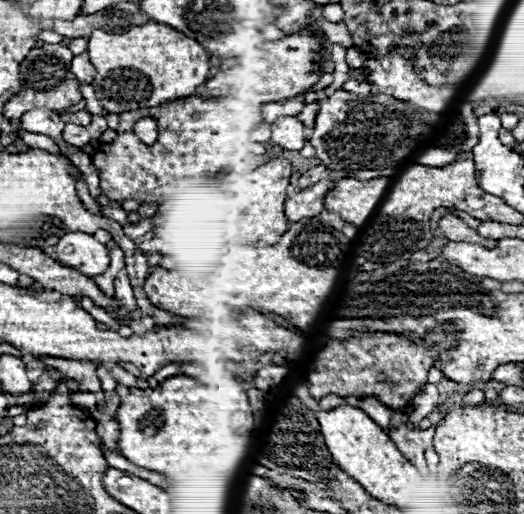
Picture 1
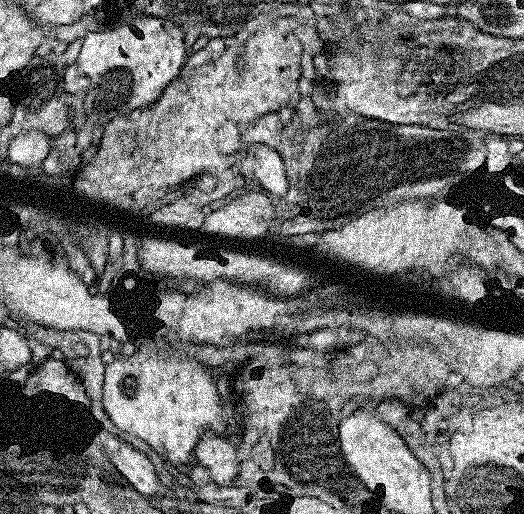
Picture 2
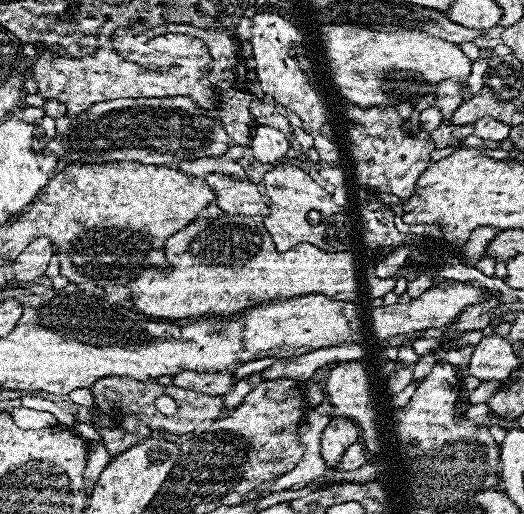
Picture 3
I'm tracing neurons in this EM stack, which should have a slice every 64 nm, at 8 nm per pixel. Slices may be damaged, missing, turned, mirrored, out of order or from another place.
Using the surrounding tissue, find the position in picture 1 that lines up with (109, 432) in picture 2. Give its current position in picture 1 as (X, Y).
(122, 472)

